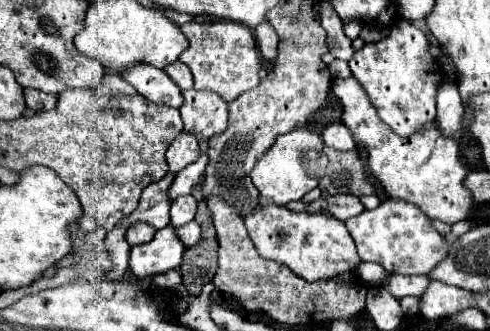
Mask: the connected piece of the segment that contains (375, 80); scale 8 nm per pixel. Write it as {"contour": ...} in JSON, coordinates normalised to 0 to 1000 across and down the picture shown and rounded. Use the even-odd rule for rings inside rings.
{"contour":[[[814,60],[810,79],[798,85],[794,109],[745,133],[712,181],[716,224],[749,272],[773,356],[814,411],[843,411],[859,399],[867,375],[892,363],[892,278],[908,230],[876,145],[880,127],[863,91],[847,85],[831,60]]]}

